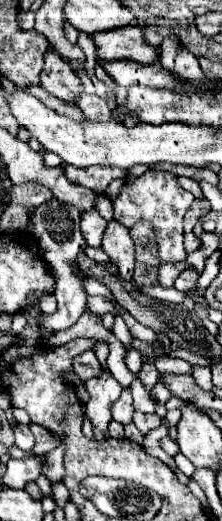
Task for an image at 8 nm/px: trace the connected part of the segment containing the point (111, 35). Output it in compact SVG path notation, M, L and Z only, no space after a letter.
M138 26L114 28L110 32L98 32L90 36L96 46L96 58L100 62L110 60L134 60L140 64L152 64L158 60L156 50L144 42Z

